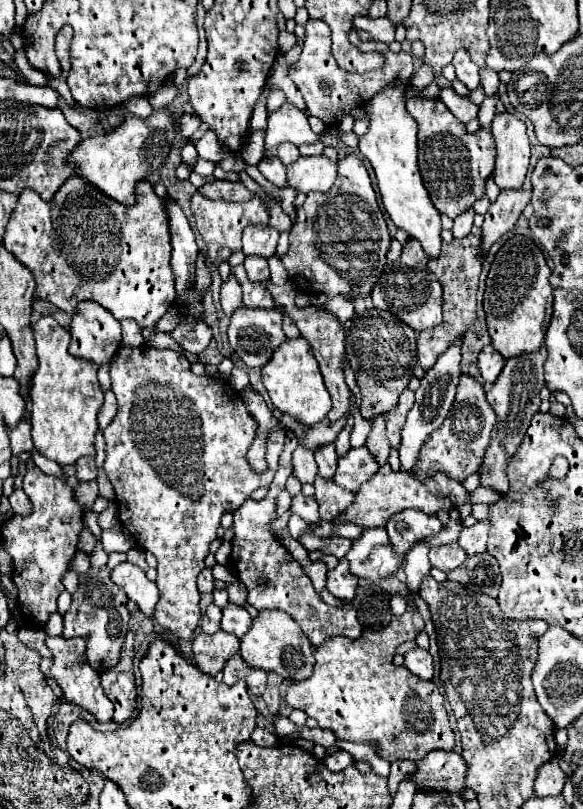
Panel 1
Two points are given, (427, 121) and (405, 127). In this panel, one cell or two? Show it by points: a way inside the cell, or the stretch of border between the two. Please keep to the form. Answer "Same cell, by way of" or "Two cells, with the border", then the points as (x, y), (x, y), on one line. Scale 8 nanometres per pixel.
Two cells, with the border (407, 98), (407, 112), (414, 117), (419, 129), (417, 134), (419, 170), (424, 187), (428, 190), (432, 203)

